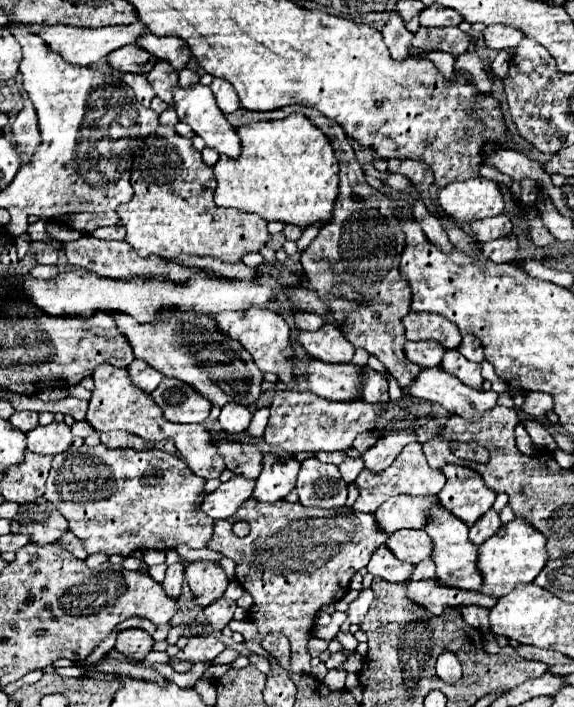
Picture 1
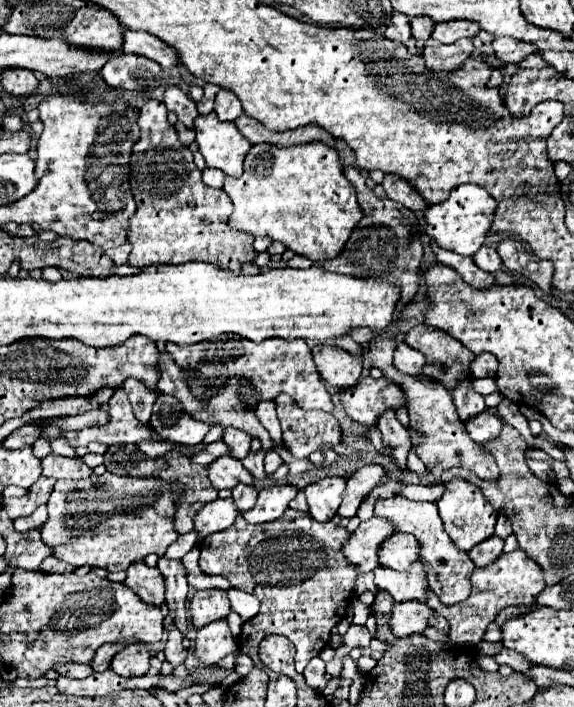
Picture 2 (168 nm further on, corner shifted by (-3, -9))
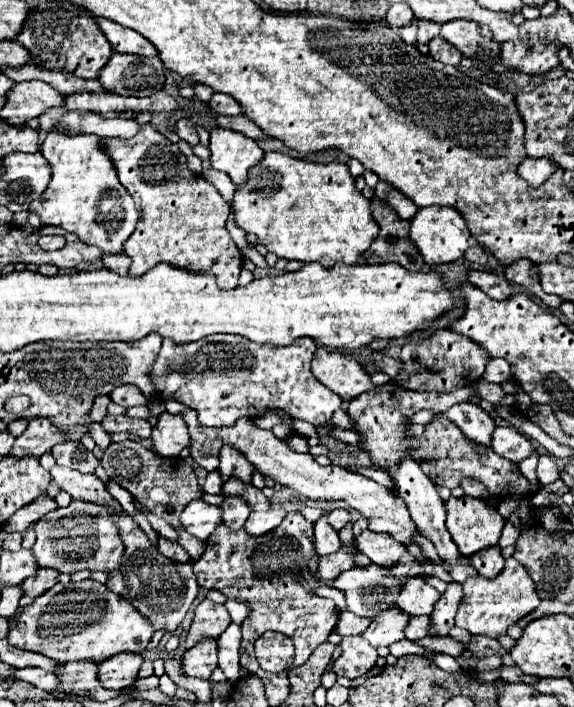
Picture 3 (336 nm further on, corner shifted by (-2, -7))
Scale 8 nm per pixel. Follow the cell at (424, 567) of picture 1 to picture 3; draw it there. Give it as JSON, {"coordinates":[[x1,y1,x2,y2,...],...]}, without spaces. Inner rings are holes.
{"coordinates":[[511,557,505,561,505,567,497,577,485,579,481,575,475,575,465,581,463,599,455,617,455,625,471,631,473,635,499,637,507,631,509,625,513,625,517,619,525,617,537,607,539,607,539,595,531,575,517,559]]}

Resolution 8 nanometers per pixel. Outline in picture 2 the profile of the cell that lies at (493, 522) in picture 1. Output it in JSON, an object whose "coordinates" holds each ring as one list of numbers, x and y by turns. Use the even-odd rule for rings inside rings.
{"coordinates":[[494,535,492,539,486,539,480,545,472,547,468,551,468,557,472,559,472,563,476,567,488,567,488,565,492,565,496,561,496,557,500,557,502,547,504,547,504,541]]}

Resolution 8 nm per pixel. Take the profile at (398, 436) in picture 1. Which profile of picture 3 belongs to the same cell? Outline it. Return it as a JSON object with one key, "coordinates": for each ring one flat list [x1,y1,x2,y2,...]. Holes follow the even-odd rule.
{"coordinates":[[335,509,335,511,331,511,329,513,329,523,339,531,345,523,349,523,349,519,351,519,351,513,347,511,347,509]]}

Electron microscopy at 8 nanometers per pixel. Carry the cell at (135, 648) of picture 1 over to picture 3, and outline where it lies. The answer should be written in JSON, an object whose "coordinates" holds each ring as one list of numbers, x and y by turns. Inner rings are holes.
{"coordinates":[[139,653,113,655,111,659,105,659,99,663,101,685,115,691,129,687,137,679,141,665,143,665,143,657]]}

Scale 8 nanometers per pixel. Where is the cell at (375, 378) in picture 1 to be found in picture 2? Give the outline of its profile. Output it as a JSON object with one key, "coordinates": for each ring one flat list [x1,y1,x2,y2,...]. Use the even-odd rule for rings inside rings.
{"coordinates":[[386,411,380,419,378,419,378,425,376,425,382,433,382,439,384,439,384,447,390,449,386,455,392,459,392,463,406,471,408,465,408,453,410,453,410,433,400,425,400,421,396,419,396,415,392,411]]}

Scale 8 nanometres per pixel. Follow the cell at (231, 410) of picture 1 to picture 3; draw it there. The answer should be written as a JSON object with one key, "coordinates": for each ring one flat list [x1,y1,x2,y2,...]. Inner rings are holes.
{"coordinates":[[225,445,219,453,219,473,223,479,229,479,231,475,239,477,239,479,245,479,251,481,251,473,253,473,253,467,251,463,247,463,247,457,243,453,239,453,239,449,231,447,231,445]]}

